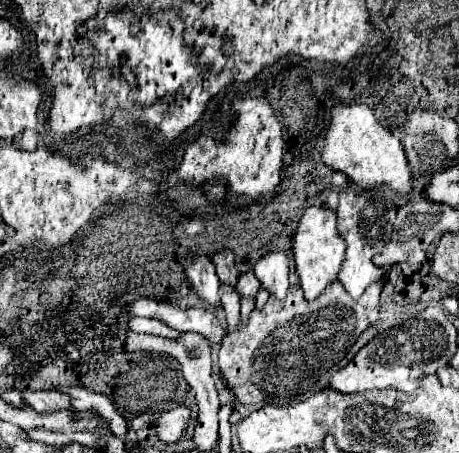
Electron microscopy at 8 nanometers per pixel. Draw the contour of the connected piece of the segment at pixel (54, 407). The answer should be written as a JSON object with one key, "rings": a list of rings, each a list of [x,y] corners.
{"rings":[[[28,391],[28,393],[22,393],[22,397],[32,409],[40,413],[52,413],[52,411],[76,413],[76,409],[72,407],[70,395],[62,391]]]}

